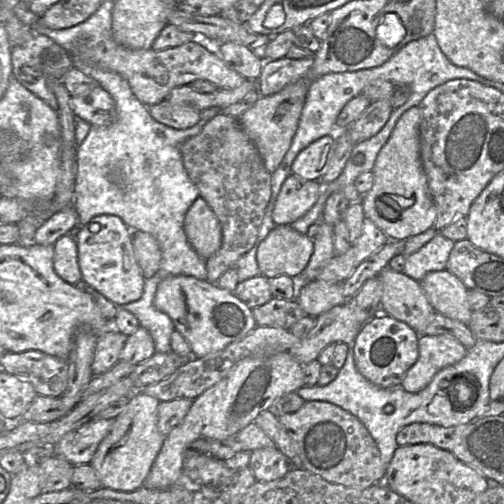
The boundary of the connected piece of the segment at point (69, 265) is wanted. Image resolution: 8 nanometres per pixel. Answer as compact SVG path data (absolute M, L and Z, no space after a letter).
M67 234L56 241L53 267L57 275L69 284L75 286L82 280L75 238Z

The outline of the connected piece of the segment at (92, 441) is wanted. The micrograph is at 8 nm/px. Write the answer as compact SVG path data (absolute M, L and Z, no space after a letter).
M93 419L64 435L56 444L56 456L73 466L90 464L101 441L110 432L114 419Z

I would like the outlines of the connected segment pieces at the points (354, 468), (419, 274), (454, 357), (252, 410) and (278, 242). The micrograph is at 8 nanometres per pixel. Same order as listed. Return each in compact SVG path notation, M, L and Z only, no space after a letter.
M305 401L299 410L294 413L282 414L278 416L278 420L295 444L301 467L304 470L310 471L330 483L358 489L384 481L387 467L381 460L375 441L360 420L341 407L324 401Z
M438 232L419 250L406 256L403 273L416 281L421 281L429 272L446 269L454 244L455 241Z
M420 335L419 356L405 374L400 386L410 393L426 388L441 369L459 362L467 349L454 337L448 335Z
M289 353L242 359L221 380L193 400L181 423L165 437L142 487L149 490L171 487L178 480L185 453L195 440L225 440L252 423L260 412L270 409L276 399L304 386L302 365Z
M276 225L261 242L256 261L260 275L274 278L280 275L298 276L307 266L314 242L290 225Z

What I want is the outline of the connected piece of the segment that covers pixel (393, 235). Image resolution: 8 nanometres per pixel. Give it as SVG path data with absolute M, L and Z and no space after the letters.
M418 106L399 118L376 158L372 169L373 186L360 200L365 217L371 219L391 241L405 241L423 233L433 227L437 216L420 156L420 122Z

